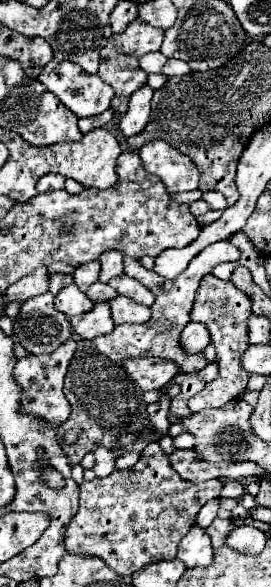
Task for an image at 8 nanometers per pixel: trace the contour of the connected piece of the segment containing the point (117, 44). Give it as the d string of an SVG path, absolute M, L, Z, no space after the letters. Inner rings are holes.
M137 18L137 20L133 20L133 22L127 26L125 32L113 34L113 36L109 38L109 42L105 44L105 48L101 50L101 66L99 66L97 76L99 76L103 82L107 82L107 84L113 86L113 90L115 90L115 100L113 100L113 106L111 106L111 108L113 108L115 112L125 114L131 94L133 94L137 88L145 86L147 74L141 72L141 68L139 68L139 58L141 58L143 54L157 52L157 50L161 48L161 42L163 42L163 30L159 30L159 28L155 28L155 26L147 24L147 22L143 22L141 18ZM119 100L121 100L121 106L115 106L115 102L119 102Z

